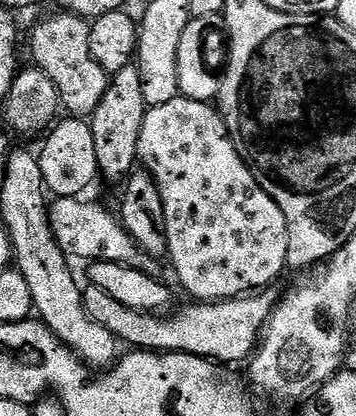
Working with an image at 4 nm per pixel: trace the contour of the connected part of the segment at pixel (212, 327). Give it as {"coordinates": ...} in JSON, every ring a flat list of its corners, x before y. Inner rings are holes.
{"coordinates":[[89,286,83,292,83,296,84,307,90,318,98,325,102,325,102,329,108,329,121,344,129,343,127,345,129,348,157,353,200,355,204,359,211,359,221,365,236,365,232,363,240,363,244,358,245,362,255,352,260,337,264,334,264,327,278,304,278,295,274,292,275,290,272,289,261,289,255,293,239,295,237,299,227,299,217,303,192,301,189,302,189,307,184,307,173,315,132,309,130,305,122,305,122,301,114,301,114,297,106,293,106,289,98,289,94,286]]}

